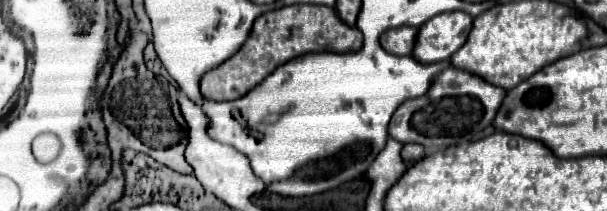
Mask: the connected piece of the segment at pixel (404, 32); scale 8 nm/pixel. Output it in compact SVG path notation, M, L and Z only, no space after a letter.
M412 26L390 28L380 36L380 44L390 54L408 56L408 54L412 54L412 48L416 42L416 32L418 32L418 28L412 28Z

